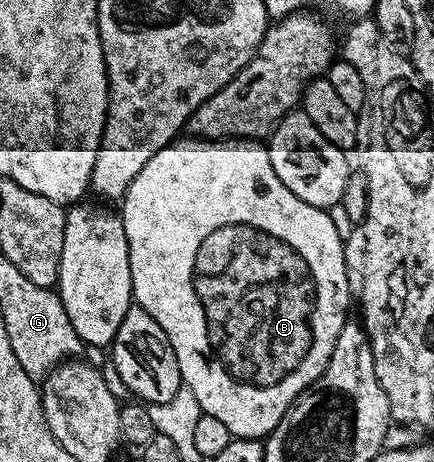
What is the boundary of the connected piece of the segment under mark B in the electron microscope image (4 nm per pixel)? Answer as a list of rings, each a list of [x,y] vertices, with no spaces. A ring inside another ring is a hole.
[[[177,140],[159,150],[146,168],[134,176],[134,184],[130,184],[123,196],[122,219],[129,242],[132,297],[135,305],[150,312],[150,316],[158,320],[162,332],[166,332],[178,360],[180,381],[186,389],[194,392],[194,400],[198,400],[201,411],[226,424],[235,437],[263,439],[271,434],[285,412],[296,402],[296,397],[307,386],[314,384],[318,376],[322,376],[330,360],[330,352],[334,352],[334,344],[338,344],[338,332],[342,332],[345,322],[349,321],[350,291],[342,230],[340,234],[327,209],[298,200],[298,196],[294,196],[294,192],[290,192],[290,188],[278,180],[278,172],[274,172],[274,164],[270,164],[267,145],[256,140],[187,141]]]

